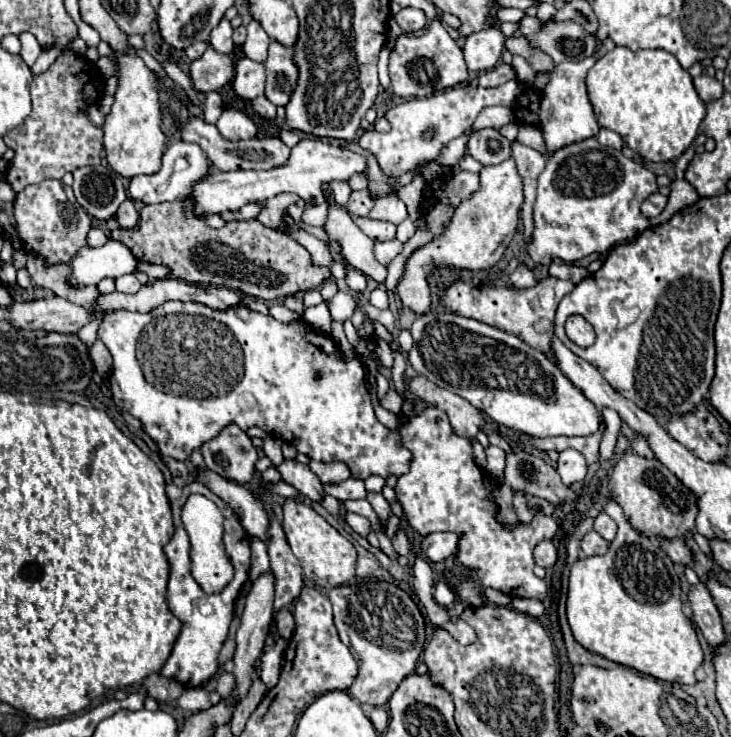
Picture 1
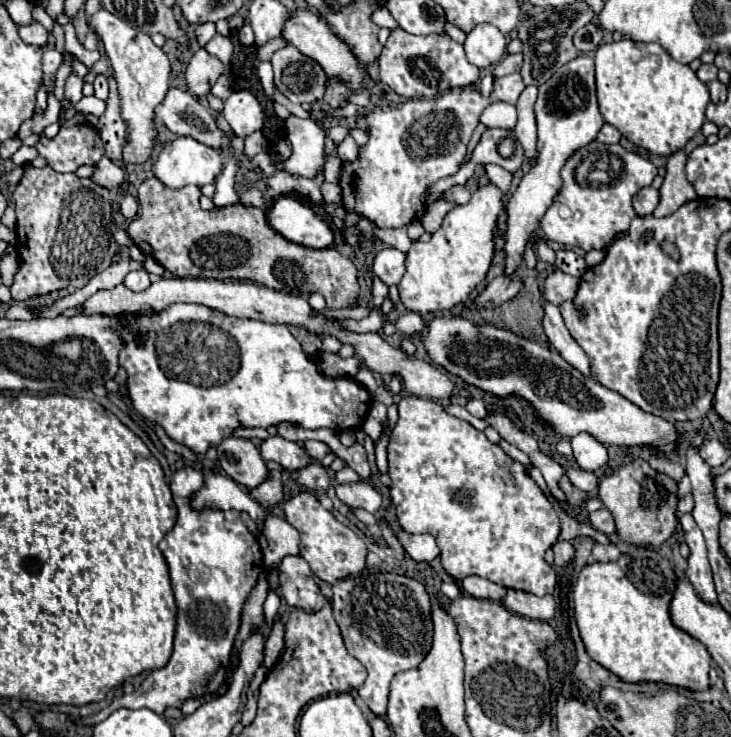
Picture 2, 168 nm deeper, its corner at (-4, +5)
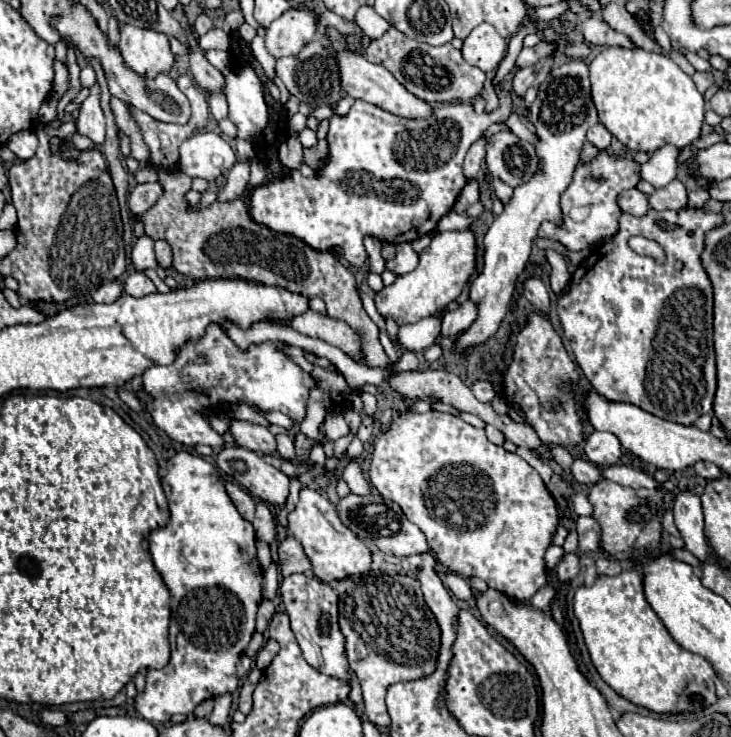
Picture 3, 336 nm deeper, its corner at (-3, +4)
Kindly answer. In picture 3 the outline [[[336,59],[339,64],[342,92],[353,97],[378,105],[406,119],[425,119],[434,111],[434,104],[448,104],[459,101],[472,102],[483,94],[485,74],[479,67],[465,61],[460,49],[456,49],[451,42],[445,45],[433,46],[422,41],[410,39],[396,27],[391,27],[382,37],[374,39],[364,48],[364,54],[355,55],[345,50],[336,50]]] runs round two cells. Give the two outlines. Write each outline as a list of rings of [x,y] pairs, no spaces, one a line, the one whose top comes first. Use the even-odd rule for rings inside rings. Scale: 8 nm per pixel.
[[[391,27],[382,37],[372,40],[364,48],[364,56],[371,63],[383,65],[409,93],[432,105],[472,102],[483,94],[486,73],[467,63],[460,49],[456,49],[451,42],[439,46],[428,45],[410,39],[396,27]]]
[[[337,48],[336,59],[339,64],[342,92],[353,97],[354,100],[368,101],[389,111],[392,115],[406,119],[425,119],[433,113],[434,106],[432,104],[409,93],[387,68],[378,63],[367,61],[364,54],[355,55]]]

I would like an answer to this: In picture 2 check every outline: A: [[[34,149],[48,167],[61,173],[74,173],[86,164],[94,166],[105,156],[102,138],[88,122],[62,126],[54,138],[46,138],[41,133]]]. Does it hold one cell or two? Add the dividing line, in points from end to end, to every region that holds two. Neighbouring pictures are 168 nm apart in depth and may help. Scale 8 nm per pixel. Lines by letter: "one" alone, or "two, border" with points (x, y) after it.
A: one

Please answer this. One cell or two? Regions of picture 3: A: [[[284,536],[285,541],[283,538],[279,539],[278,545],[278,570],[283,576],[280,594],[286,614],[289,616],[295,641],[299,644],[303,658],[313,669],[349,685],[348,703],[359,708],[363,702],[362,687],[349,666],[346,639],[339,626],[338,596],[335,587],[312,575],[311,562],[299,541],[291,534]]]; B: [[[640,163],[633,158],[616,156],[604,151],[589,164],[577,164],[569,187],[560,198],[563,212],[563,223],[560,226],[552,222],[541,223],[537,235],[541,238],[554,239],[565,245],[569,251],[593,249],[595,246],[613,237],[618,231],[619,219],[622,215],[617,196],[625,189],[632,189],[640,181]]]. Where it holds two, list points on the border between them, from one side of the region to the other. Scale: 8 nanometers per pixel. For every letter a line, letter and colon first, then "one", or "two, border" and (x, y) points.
A: two, border (311, 575), (293, 573), (283, 578)
B: one

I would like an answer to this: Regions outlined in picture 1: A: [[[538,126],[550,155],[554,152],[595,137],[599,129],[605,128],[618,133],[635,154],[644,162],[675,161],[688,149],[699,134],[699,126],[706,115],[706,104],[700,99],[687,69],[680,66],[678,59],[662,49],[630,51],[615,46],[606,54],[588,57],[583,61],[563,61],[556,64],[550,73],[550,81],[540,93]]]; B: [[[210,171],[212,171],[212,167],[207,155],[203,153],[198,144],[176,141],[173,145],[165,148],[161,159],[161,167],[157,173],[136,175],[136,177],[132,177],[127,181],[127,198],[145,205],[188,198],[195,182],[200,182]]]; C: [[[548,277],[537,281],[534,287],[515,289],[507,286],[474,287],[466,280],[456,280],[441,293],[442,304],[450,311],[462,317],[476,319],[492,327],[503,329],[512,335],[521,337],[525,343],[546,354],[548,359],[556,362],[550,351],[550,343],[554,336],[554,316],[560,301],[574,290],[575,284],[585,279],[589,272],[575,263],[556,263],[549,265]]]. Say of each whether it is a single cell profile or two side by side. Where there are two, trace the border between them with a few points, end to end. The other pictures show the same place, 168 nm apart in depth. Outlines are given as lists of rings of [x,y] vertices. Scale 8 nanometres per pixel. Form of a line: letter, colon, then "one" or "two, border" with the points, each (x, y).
A: two, border (600, 55), (587, 70), (585, 78), (588, 99), (600, 128)
B: one
C: two, border (549, 276), (553, 275), (557, 278), (570, 280), (574, 284)

